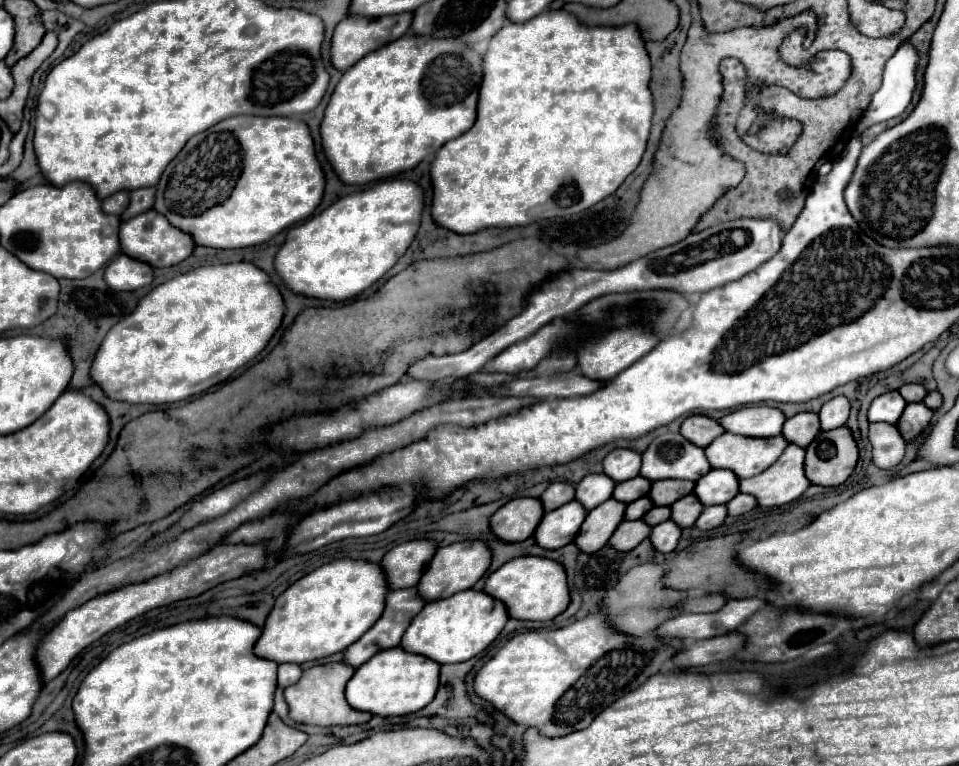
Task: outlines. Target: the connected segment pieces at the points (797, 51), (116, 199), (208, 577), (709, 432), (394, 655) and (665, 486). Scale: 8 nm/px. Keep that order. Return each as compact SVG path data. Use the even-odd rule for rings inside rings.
M795 30L795 32L791 32L791 34L783 40L779 52L781 52L781 56L783 56L785 62L789 62L789 64L793 64L793 62L803 62L803 64L807 64L807 62L811 60L811 56L817 54L817 52L807 52L807 50L801 46L801 44L803 44L803 36L805 36L803 30Z
M117 192L117 194L109 196L109 198L105 198L101 204L103 204L103 210L105 210L107 214L121 216L121 214L125 212L127 204L129 204L129 192Z
M219 544L219 546L211 548L209 552L201 554L199 558L193 558L167 574L159 574L147 582L129 584L125 588L119 588L115 592L109 592L109 594L89 600L87 604L75 608L73 612L67 612L59 620L59 624L55 624L55 632L51 632L51 636L47 636L47 640L43 640L43 644L39 644L39 668L43 668L43 684L47 684L55 676L59 676L85 646L97 642L103 634L133 620L135 616L141 616L159 606L173 604L177 600L199 596L225 580L233 580L247 572L275 566L277 562L279 560L273 560L273 558L269 560L265 556L265 548L261 544L249 544L249 546L247 544L237 544L237 546Z
M689 416L681 424L681 436L687 438L687 440L691 440L693 444L699 444L701 448L705 448L707 444L711 444L723 432L725 430L719 428L719 422L707 418L707 416Z
M391 648L391 650L383 650L375 654L367 664L355 670L351 684L347 684L347 702L353 708L359 708L361 712L371 712L373 716L383 716L383 718L405 716L405 714L413 714L425 708L435 698L437 686L439 686L439 664L437 662L427 660L425 656L419 656L419 654L407 654L401 648Z
M657 480L651 484L651 492L647 494L655 506L671 506L675 500L693 492L693 482L689 480Z

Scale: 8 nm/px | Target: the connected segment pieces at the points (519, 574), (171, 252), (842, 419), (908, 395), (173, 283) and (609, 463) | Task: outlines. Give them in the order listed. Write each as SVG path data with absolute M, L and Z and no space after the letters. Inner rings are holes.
M521 556L503 564L485 580L483 592L503 602L507 606L507 614L515 620L547 622L569 606L565 568L561 564L555 564L555 560L539 558L539 556Z
M147 210L147 212L123 222L121 230L119 230L119 242L121 242L121 252L123 254L127 254L133 260L145 262L145 264L149 264L153 268L175 266L175 264L183 262L195 248L195 244L193 244L189 234L185 234L179 228L171 226L155 210Z
M837 396L829 402L825 402L821 412L819 412L821 430L831 430L831 428L845 426L847 418L849 418L849 400L845 396Z
M905 384L899 388L899 394L905 398L907 404L911 404L911 402L923 402L927 390L921 384Z
M247 262L201 266L181 274L143 296L137 308L119 320L99 346L91 380L107 398L129 404L173 404L225 382L237 368L255 358L281 326L283 298L269 276Z
M617 448L603 458L603 474L607 474L615 482L635 478L639 474L639 466L641 454L627 448Z

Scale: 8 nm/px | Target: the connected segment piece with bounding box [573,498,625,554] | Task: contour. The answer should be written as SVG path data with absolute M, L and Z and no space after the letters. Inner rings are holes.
M609 498L607 502L599 504L585 516L585 524L579 528L579 536L573 540L577 548L585 554L591 554L607 544L615 528L623 522L625 504L619 500Z

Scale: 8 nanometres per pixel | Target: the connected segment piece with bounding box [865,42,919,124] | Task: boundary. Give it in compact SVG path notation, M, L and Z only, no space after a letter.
M903 42L895 56L885 64L883 84L873 94L873 100L865 116L873 122L885 122L905 112L915 90L915 68L917 68L917 50Z

